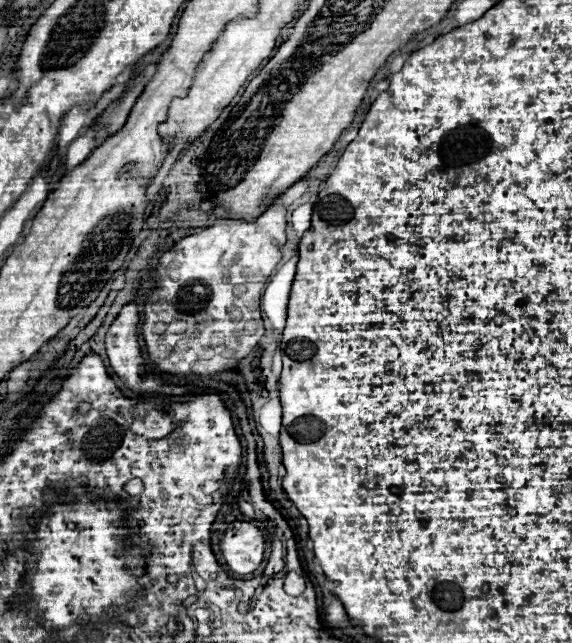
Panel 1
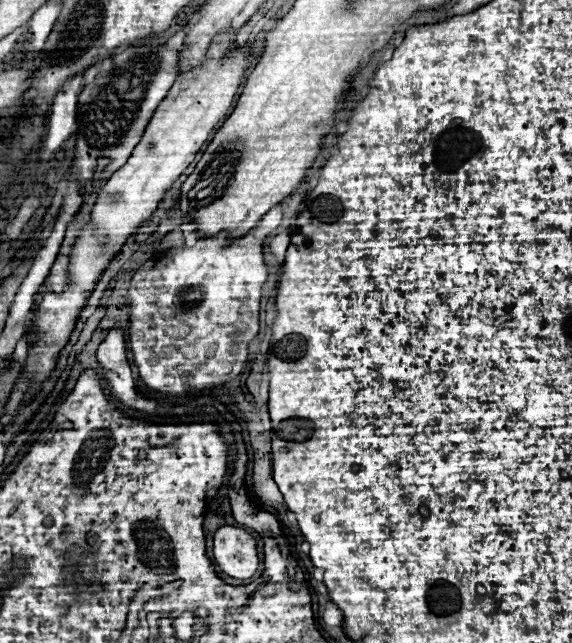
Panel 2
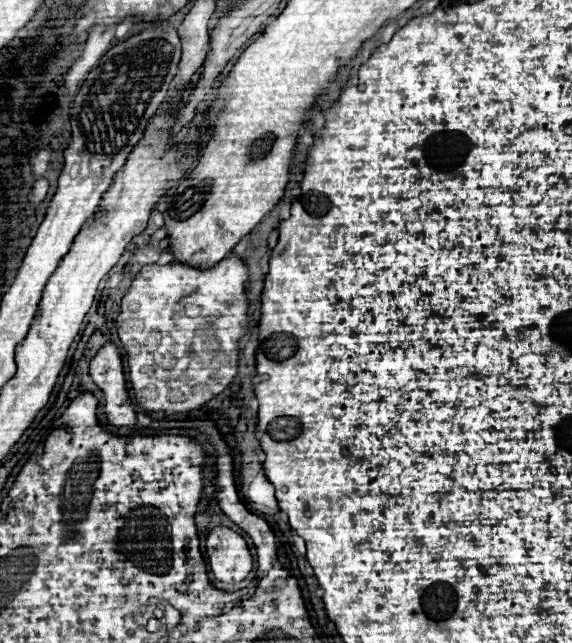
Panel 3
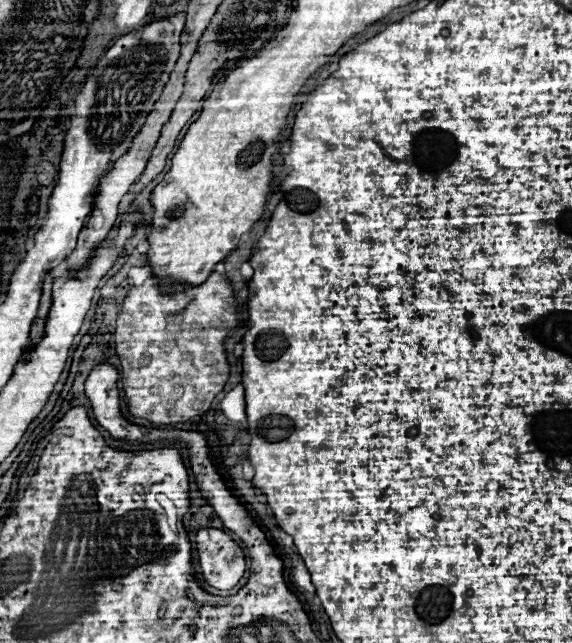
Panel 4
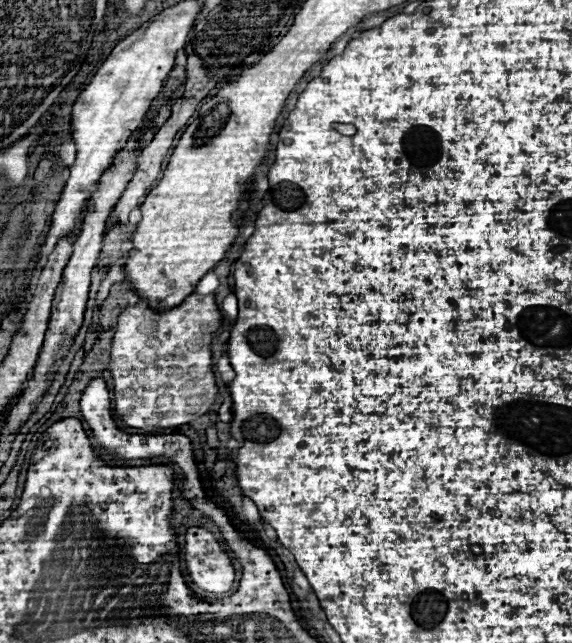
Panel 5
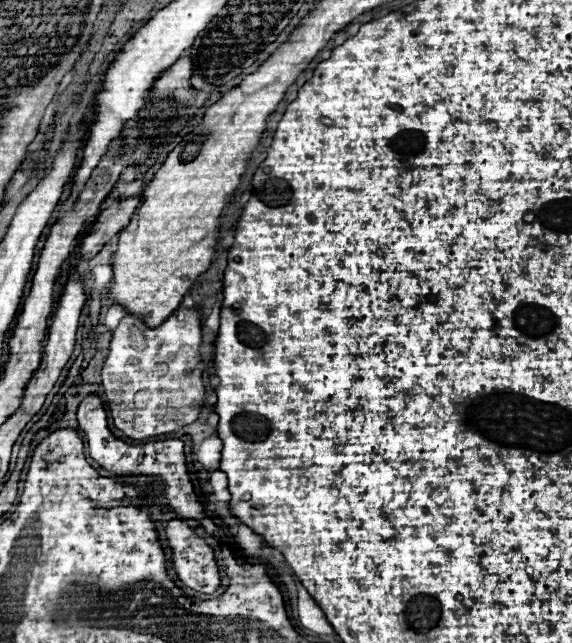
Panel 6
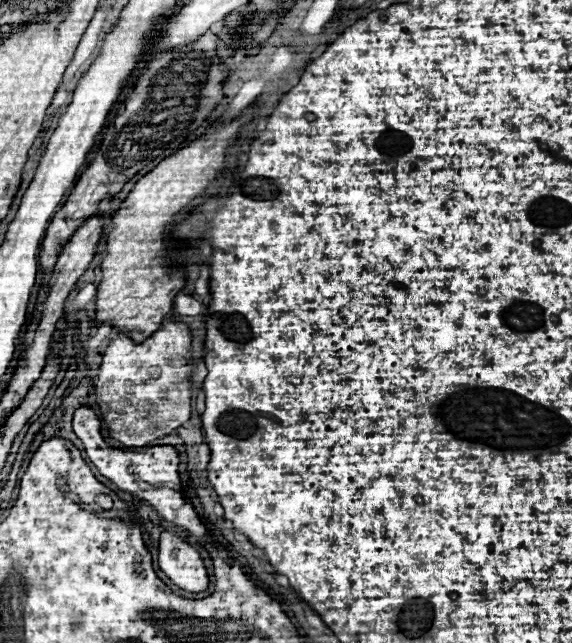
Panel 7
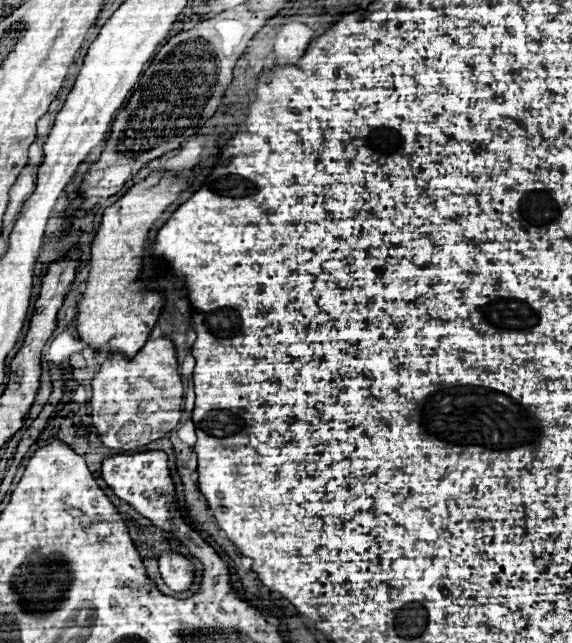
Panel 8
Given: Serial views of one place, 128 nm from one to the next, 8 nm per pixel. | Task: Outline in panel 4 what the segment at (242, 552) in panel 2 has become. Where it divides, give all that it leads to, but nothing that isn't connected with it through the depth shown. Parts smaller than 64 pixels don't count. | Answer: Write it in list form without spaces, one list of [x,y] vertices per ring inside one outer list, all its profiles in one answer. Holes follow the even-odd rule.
[[[202,528],[196,532],[196,552],[204,582],[230,590],[244,576],[246,560],[240,546],[222,530]]]

